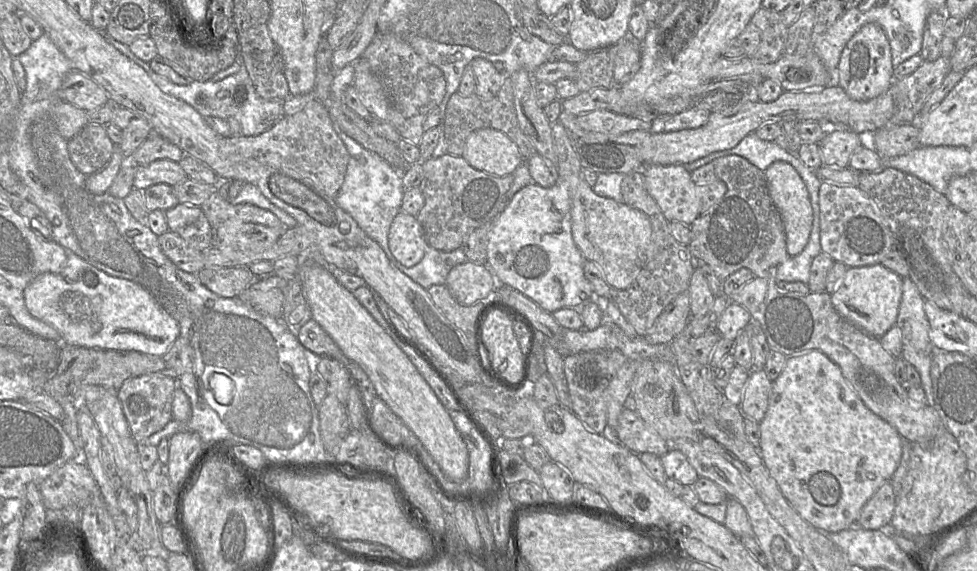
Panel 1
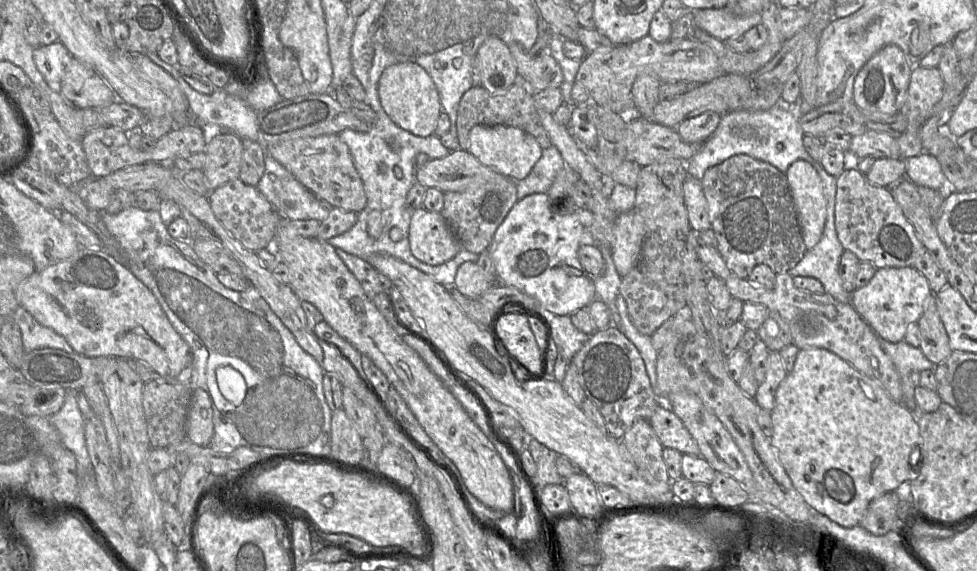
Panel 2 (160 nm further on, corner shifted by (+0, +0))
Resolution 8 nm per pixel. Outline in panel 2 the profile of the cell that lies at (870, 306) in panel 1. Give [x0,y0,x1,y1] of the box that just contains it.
[850,267,930,343]

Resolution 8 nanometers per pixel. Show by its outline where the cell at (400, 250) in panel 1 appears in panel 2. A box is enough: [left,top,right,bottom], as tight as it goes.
[408,209,462,266]

